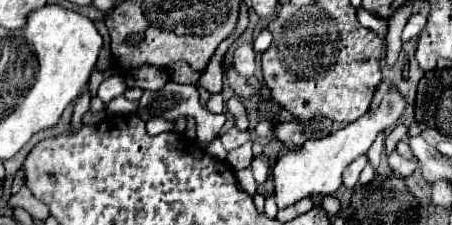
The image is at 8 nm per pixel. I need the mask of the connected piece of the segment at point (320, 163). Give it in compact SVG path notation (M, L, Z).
M389 87L385 97L381 99L379 107L369 109L365 115L361 115L359 119L355 119L347 127L343 127L335 133L329 133L321 139L305 141L299 149L289 151L287 155L279 157L279 161L273 169L275 201L277 201L279 209L293 205L295 201L299 201L301 197L307 197L307 195L331 195L331 193L335 193L343 183L345 167L349 167L349 163L355 161L359 155L367 153L367 149L371 147L375 137L379 133L385 133L391 125L395 125L397 119L405 113L405 109L407 109L405 95L395 87Z

